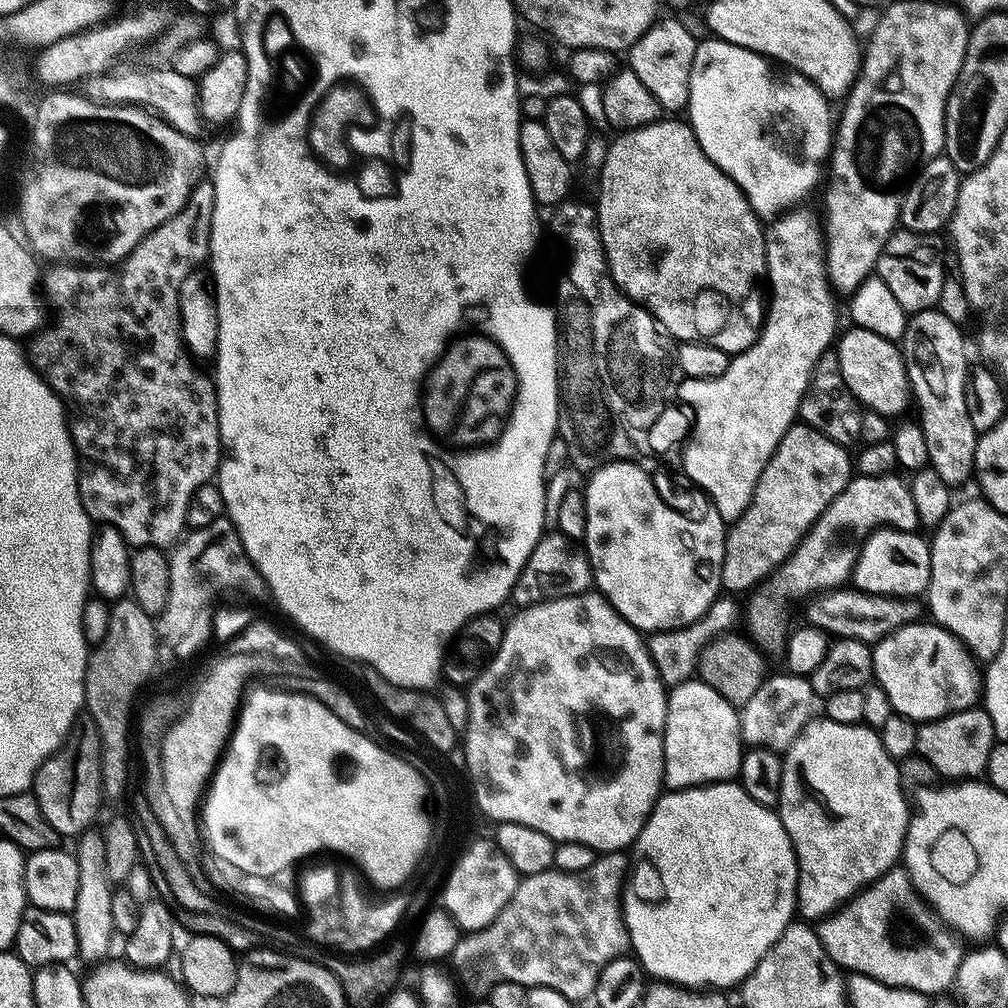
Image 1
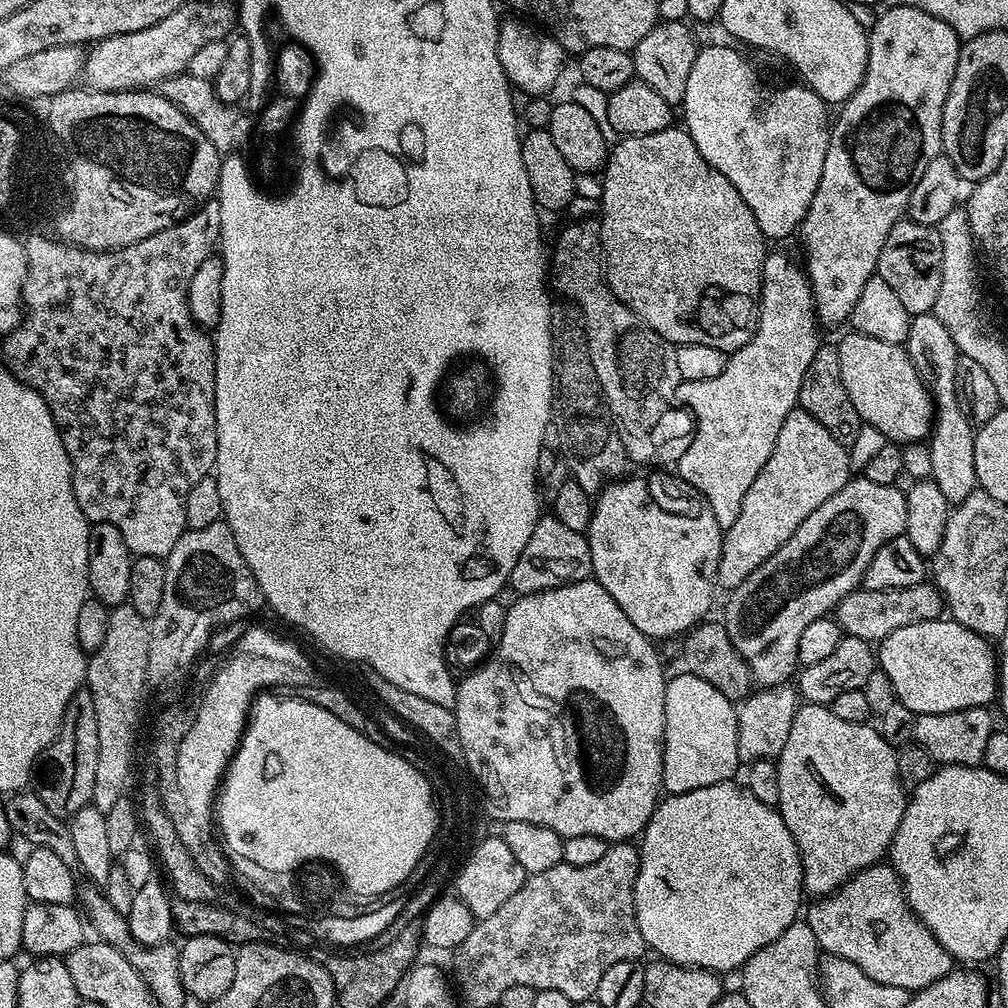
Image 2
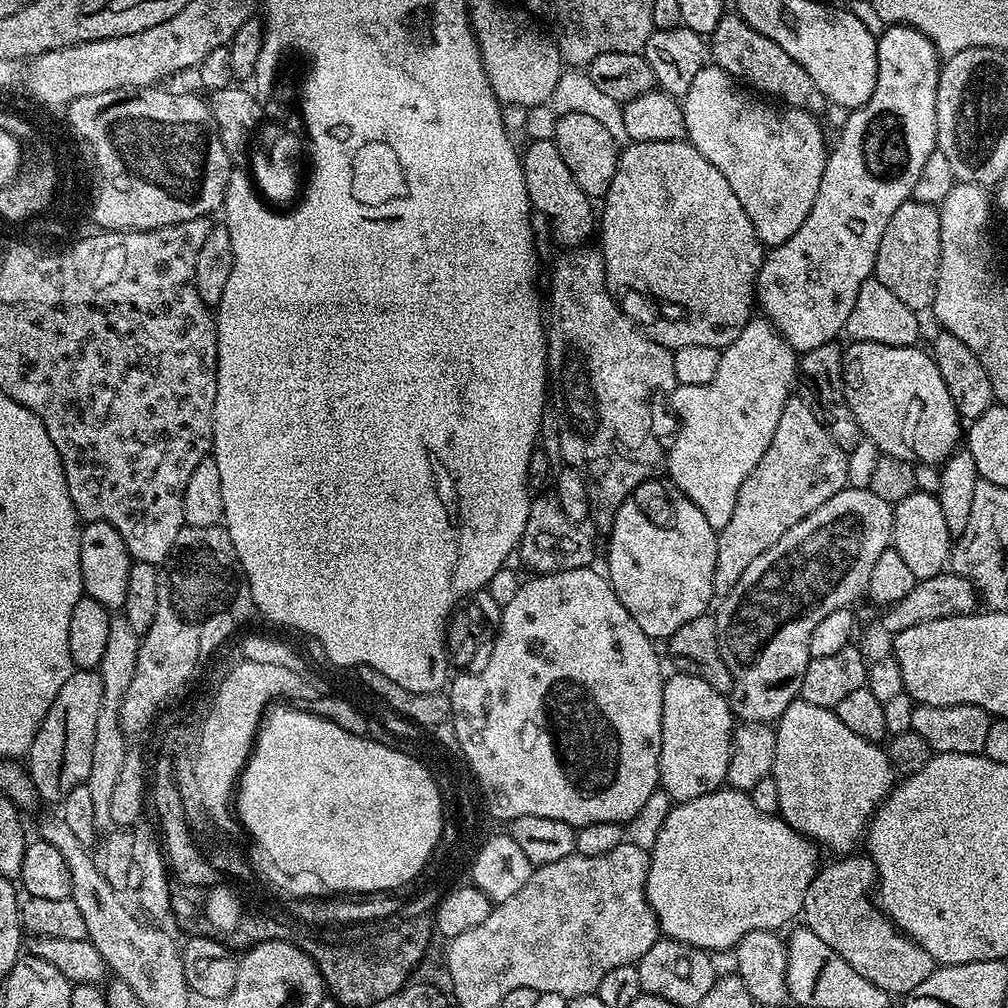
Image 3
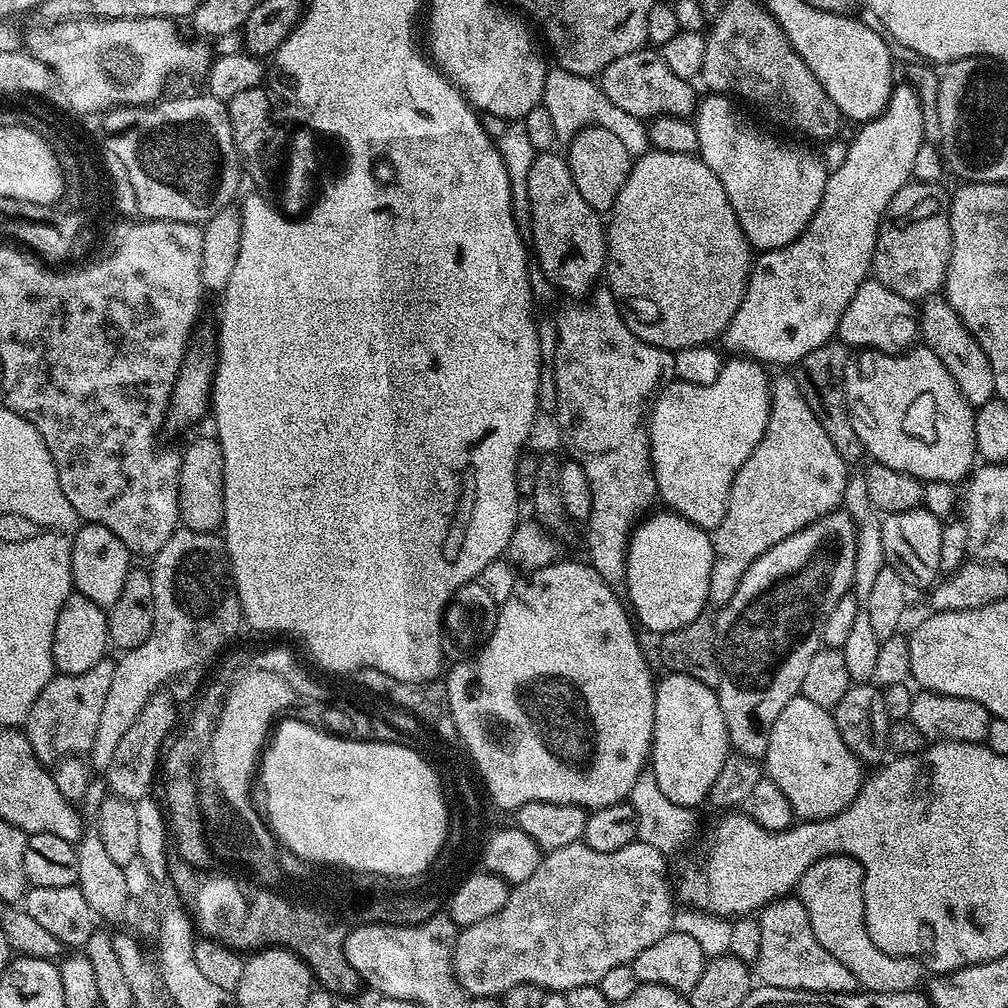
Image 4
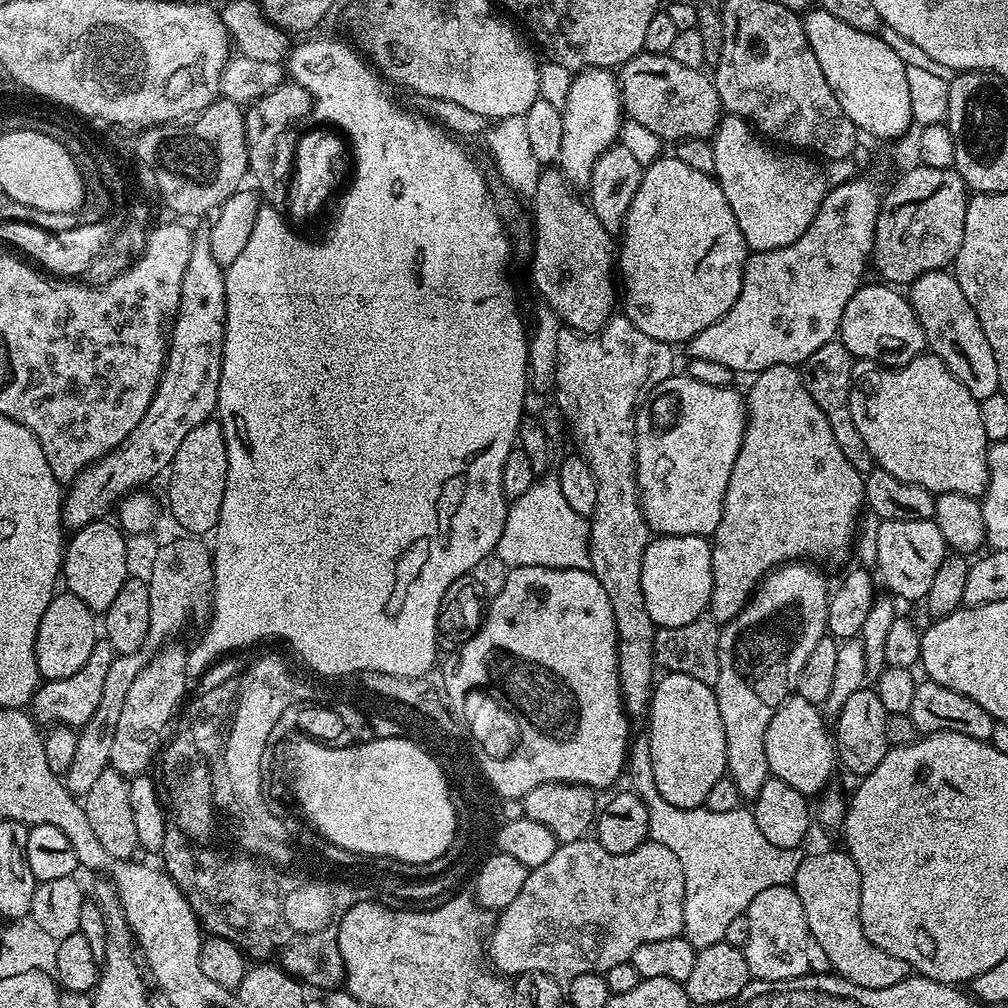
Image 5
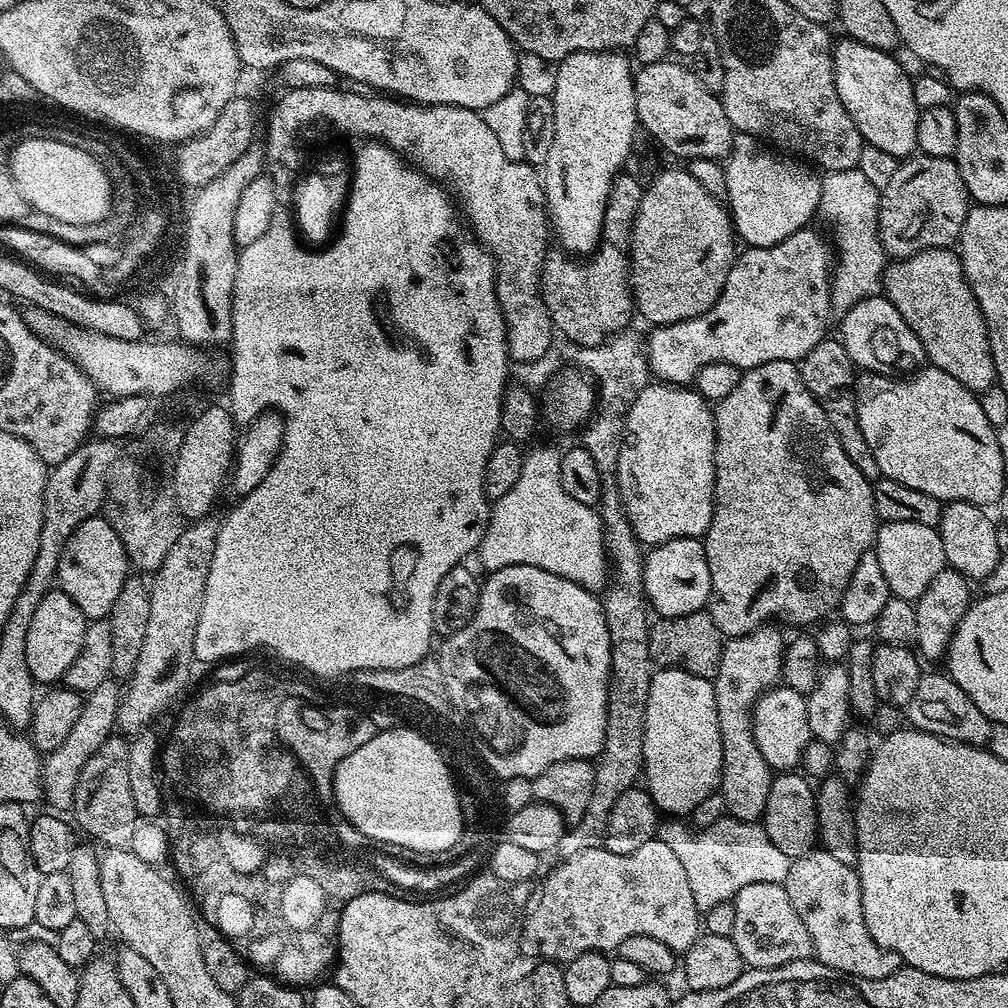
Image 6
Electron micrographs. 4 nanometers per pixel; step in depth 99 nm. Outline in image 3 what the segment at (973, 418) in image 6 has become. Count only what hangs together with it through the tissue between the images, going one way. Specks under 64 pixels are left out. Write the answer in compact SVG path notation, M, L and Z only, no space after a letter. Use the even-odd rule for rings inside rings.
M857 340L843 349L844 393L846 402L858 422L863 439L869 440L878 452L915 461L916 464L944 463L953 452L957 451L962 440L962 417L954 406L954 398L950 398L950 390L946 390L946 382L942 382L942 374L938 374L938 366L931 355L920 346L886 346L878 342L862 342Z

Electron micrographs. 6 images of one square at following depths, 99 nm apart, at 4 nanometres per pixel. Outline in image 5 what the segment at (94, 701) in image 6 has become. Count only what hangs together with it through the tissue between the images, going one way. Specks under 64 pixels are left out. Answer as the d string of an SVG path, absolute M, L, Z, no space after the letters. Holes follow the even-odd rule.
M141 650L134 654L117 656L110 662L110 671L106 673L106 683L102 689L102 702L98 710L94 710L94 718L86 722L78 732L78 751L74 754L74 762L66 774L69 792L77 798L82 798L94 786L98 774L102 774L110 767L110 745L114 742L114 730L118 730L118 714L122 714L122 702L126 702L126 694L134 683L134 678L148 665L149 653Z

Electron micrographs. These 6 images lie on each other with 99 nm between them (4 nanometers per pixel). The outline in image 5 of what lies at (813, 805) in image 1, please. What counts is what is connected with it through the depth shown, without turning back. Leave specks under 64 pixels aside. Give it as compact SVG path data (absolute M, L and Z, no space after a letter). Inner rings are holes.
M795 694L788 697L773 711L770 726L766 730L766 762L769 773L775 779L794 786L809 798L815 798L829 787L832 771L838 768L836 745L830 728L820 717L821 709Z

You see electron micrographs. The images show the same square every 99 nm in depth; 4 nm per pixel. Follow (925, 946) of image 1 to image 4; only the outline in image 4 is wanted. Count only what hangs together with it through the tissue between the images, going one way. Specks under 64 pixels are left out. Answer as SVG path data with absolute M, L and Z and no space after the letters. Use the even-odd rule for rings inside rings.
M827 856L814 862L814 866L802 874L798 891L798 899L802 906L806 906L814 938L818 938L818 942L822 942L822 946L826 946L826 950L830 950L830 954L834 954L834 958L854 974L863 991L898 994L921 987L926 976L924 965L909 956L886 954L870 942L864 921L864 871L853 856Z

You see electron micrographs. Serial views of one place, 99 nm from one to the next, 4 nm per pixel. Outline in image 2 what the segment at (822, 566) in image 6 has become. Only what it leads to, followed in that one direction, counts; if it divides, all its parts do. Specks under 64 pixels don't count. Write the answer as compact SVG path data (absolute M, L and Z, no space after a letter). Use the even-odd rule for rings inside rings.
M797 406L790 414L786 414L786 422L782 422L782 430L778 430L778 442L774 442L774 450L770 450L766 466L762 466L758 478L754 478L754 486L746 490L738 522L734 522L734 526L730 526L724 532L722 554L716 575L716 583L721 589L731 590L746 582L752 571L762 566L766 558L774 555L790 538L790 534L794 534L794 530L798 530L798 526L806 518L810 518L810 514L814 514L814 510L818 510L822 502L826 502L826 498L834 498L834 494L838 494L838 490L842 490L842 486L848 484L850 479L848 454L849 449L834 438L830 438L826 426L822 426L822 422L817 422L815 418L810 418L810 414L806 414L804 408Z

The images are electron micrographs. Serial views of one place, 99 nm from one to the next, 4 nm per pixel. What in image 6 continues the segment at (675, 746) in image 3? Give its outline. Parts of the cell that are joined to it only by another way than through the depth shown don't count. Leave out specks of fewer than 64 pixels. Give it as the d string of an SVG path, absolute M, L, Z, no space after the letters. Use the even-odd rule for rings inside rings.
M662 668L653 671L650 682L650 698L646 702L646 718L644 719L644 771L642 773L643 783L646 785L648 793L652 796L652 801L656 804L661 813L669 812L667 815L672 818L684 818L691 814L696 807L710 798L720 787L720 775L722 774L722 738L718 730L718 710L714 706L714 690L712 681L706 678L698 678L686 670L677 668Z

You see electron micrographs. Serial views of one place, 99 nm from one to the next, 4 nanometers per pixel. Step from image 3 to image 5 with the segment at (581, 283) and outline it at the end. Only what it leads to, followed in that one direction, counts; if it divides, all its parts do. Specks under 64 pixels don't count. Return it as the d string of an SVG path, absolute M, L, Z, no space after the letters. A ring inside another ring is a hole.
M623 314L612 315L598 332L585 334L583 332L575 332L572 328L564 326L561 327L560 333L558 334L554 371L554 378L556 378L556 400L554 400L554 404L560 410L563 423L566 425L566 432L572 435L572 444L576 447L573 448L575 455L582 457L586 462L586 466L590 466L590 474L594 474L594 486L598 486L598 502L594 502L594 510L592 511L588 526L588 568L598 578L598 582L602 582L602 590L606 590L606 594L610 597L610 610L614 610L620 697L624 703L625 713L633 721L643 721L652 707L652 689L654 687L654 675L652 676L652 671L657 671L658 668L656 657L654 656L654 638L656 637L657 626L650 618L649 612L646 611L646 598L642 598L642 558L650 543L650 529L648 523L644 521L644 512L640 508L640 489L636 487L636 413L638 411L638 405L642 400L640 391L647 386L648 379L652 376L651 383L657 385L661 384L667 376L673 375L672 352L674 352L673 345L658 342L654 338L650 338L650 334L642 334L642 330L638 330L638 326L630 323L627 316Z

